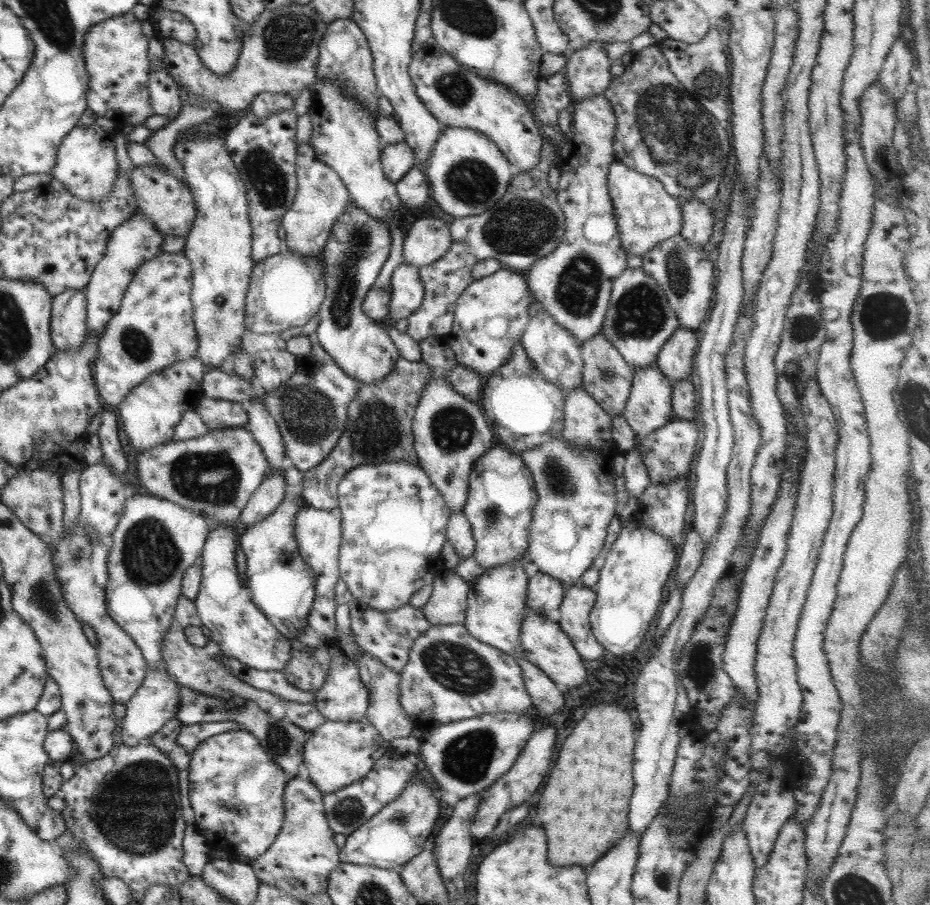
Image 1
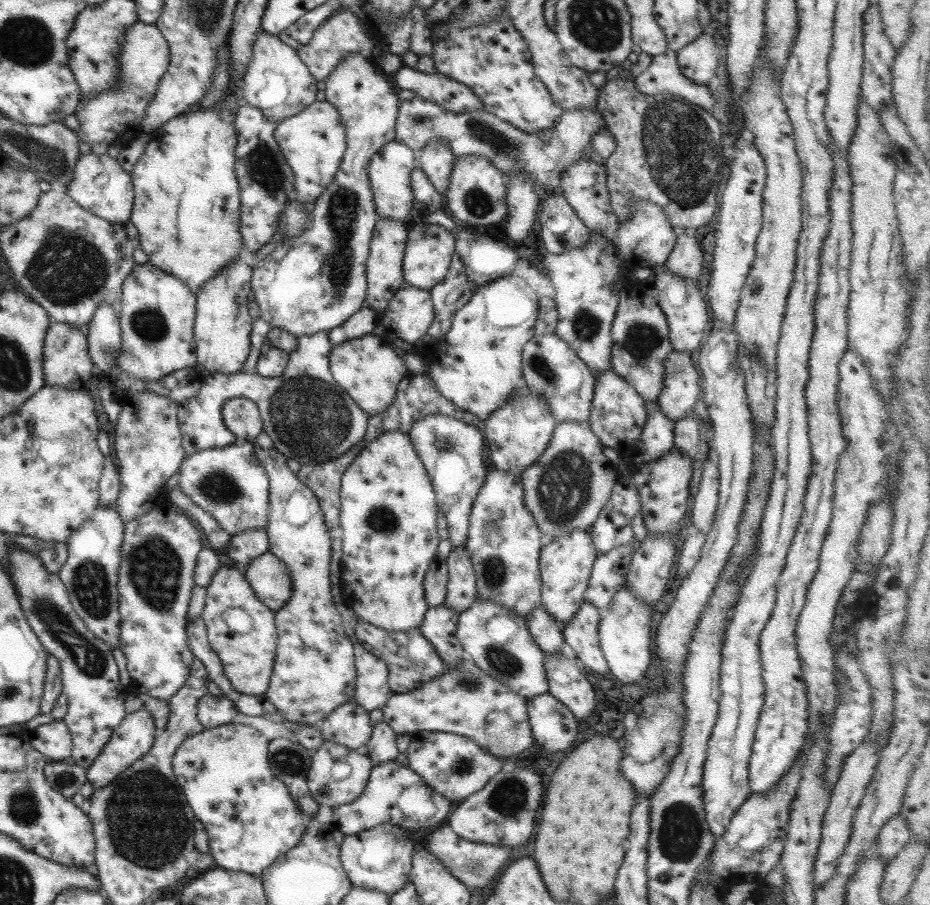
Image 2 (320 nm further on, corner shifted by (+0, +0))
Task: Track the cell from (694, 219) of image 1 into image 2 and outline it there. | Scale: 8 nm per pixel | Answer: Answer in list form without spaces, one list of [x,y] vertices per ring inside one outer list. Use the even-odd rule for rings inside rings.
[[[678,230],[676,244],[663,267],[682,278],[698,280],[702,270],[702,255],[701,243],[694,238],[694,231]]]

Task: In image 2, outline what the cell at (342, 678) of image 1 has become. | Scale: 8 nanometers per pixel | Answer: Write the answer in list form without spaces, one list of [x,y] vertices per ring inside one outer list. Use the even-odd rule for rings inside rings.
[[[355,700],[338,706],[318,725],[325,740],[360,750],[370,740],[372,727],[369,712]]]

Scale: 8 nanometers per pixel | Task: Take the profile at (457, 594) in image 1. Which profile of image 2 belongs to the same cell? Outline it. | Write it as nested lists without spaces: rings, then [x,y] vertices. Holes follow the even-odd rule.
[[[443,604],[428,607],[419,626],[424,638],[434,646],[445,666],[457,666],[462,662],[465,651],[456,638],[459,613]]]

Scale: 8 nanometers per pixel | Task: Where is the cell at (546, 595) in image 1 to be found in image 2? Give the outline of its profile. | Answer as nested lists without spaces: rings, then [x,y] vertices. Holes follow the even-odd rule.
[[[540,604],[534,607],[525,621],[534,642],[545,655],[561,652],[564,641],[562,627],[544,607]]]

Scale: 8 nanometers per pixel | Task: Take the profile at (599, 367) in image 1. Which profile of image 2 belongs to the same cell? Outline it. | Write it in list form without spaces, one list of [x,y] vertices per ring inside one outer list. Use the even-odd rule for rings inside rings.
[[[612,370],[604,371],[602,375],[595,376],[592,408],[587,421],[590,430],[603,442],[604,447],[622,452],[626,447],[634,445],[641,435],[648,418],[644,402],[632,385],[620,375]]]

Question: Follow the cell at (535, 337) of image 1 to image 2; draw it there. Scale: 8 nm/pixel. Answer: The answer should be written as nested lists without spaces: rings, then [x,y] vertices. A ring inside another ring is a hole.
[[[553,334],[535,335],[522,349],[522,383],[543,396],[560,422],[587,422],[592,408],[595,375],[563,339]]]

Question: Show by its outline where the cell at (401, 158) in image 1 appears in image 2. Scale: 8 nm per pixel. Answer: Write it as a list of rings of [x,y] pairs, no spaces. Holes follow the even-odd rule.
[[[396,140],[383,144],[370,159],[367,166],[370,186],[375,202],[375,211],[382,218],[395,218],[405,222],[412,221],[414,214],[411,191],[411,172],[419,166],[418,157],[404,143]]]

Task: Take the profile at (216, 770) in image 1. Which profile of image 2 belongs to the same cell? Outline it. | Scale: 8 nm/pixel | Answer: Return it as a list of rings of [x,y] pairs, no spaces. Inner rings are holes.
[[[234,722],[227,725],[215,726],[209,729],[204,728],[202,732],[193,734],[191,737],[185,738],[178,746],[178,750],[174,753],[172,766],[176,780],[182,787],[183,794],[186,796],[188,805],[193,810],[195,818],[203,825],[203,828],[209,838],[209,854],[214,859],[214,867],[224,868],[226,870],[236,870],[254,874],[258,877],[263,876],[264,870],[272,865],[282,854],[294,849],[300,842],[304,831],[306,831],[306,820],[304,820],[300,808],[296,802],[292,800],[288,787],[284,785],[279,778],[274,778],[272,769],[268,762],[269,740],[264,738],[253,726],[244,724],[236,724]]]

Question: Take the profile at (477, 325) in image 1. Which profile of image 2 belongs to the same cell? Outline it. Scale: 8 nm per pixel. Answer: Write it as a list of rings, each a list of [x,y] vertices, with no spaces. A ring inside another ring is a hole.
[[[512,273],[478,285],[472,298],[452,317],[450,330],[436,346],[436,357],[429,355],[430,367],[425,374],[430,375],[440,395],[475,414],[483,422],[505,404],[522,384],[522,349],[535,336],[538,312],[539,296],[520,276]]]

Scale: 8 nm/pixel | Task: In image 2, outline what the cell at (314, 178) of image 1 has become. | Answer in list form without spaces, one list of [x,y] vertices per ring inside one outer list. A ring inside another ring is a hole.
[[[314,101],[302,112],[281,120],[275,128],[276,142],[295,176],[298,199],[308,214],[311,214],[316,199],[334,180],[342,162],[347,144],[344,125],[340,113],[328,101]]]

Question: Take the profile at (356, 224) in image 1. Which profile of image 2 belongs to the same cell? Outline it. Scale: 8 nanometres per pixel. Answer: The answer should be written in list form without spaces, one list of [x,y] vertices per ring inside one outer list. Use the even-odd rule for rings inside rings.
[[[381,331],[331,344],[328,356],[334,381],[369,417],[384,412],[393,403],[400,381],[408,374],[400,352],[390,346]]]

